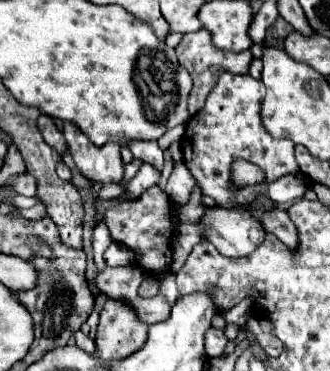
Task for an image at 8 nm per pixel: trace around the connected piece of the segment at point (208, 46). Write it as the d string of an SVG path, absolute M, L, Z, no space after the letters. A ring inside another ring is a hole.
M197 30L197 32L185 34L183 40L181 40L181 44L175 50L177 50L179 64L191 74L193 80L193 87L187 101L191 114L197 114L197 110L201 110L201 106L205 104L205 98L207 98L214 88L221 70L229 70L233 74L247 74L249 72L249 64L253 60L251 50L245 50L245 52L229 52L229 50L217 48L211 42L211 34L207 30Z

